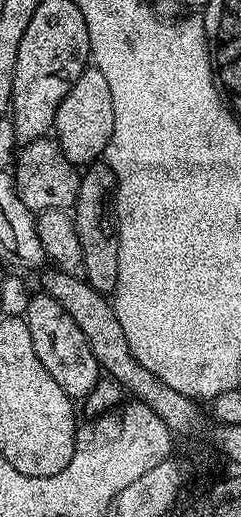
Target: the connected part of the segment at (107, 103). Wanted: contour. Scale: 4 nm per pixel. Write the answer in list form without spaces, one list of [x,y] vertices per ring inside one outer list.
[[[88,69],[80,75],[73,89],[69,89],[65,101],[61,101],[55,115],[53,138],[59,144],[61,153],[65,153],[71,163],[90,165],[96,162],[111,144],[114,124],[113,93],[109,93],[105,76],[97,70]]]

